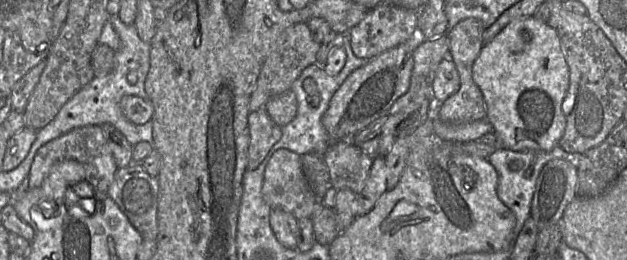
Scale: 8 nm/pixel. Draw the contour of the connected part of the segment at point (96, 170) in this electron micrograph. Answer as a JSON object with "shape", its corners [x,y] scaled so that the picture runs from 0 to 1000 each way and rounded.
{"shape":[[[161,481],[132,485],[81,538],[59,581],[43,688],[43,723],[54,727],[62,719],[81,646],[102,615],[120,615],[131,627],[137,654],[136,692],[158,742],[171,742],[188,650]]]}

